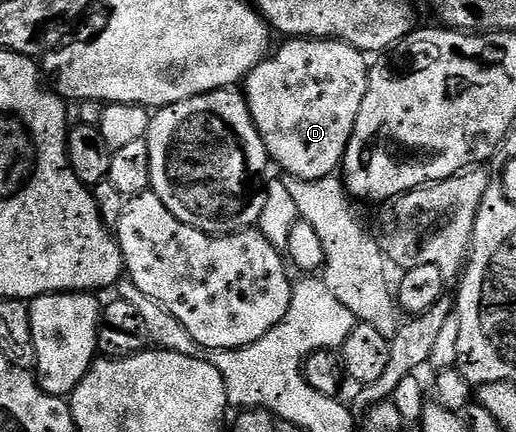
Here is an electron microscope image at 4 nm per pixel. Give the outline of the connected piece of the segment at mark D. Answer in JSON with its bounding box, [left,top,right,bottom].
[245,38,370,180]

